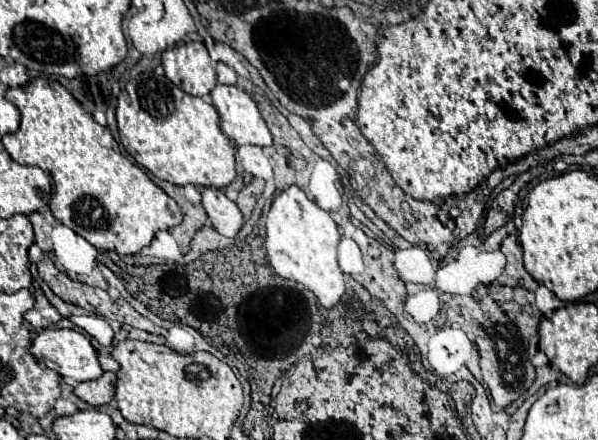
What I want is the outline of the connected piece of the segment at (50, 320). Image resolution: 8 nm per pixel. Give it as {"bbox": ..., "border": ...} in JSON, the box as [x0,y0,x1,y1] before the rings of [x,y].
{"bbox":[25,309,63,329],"border":[[[31,309],[25,313],[25,321],[31,323],[33,327],[37,329],[47,329],[47,327],[53,327],[55,323],[59,323],[63,317],[57,313],[57,311],[37,311],[37,309]]]}

